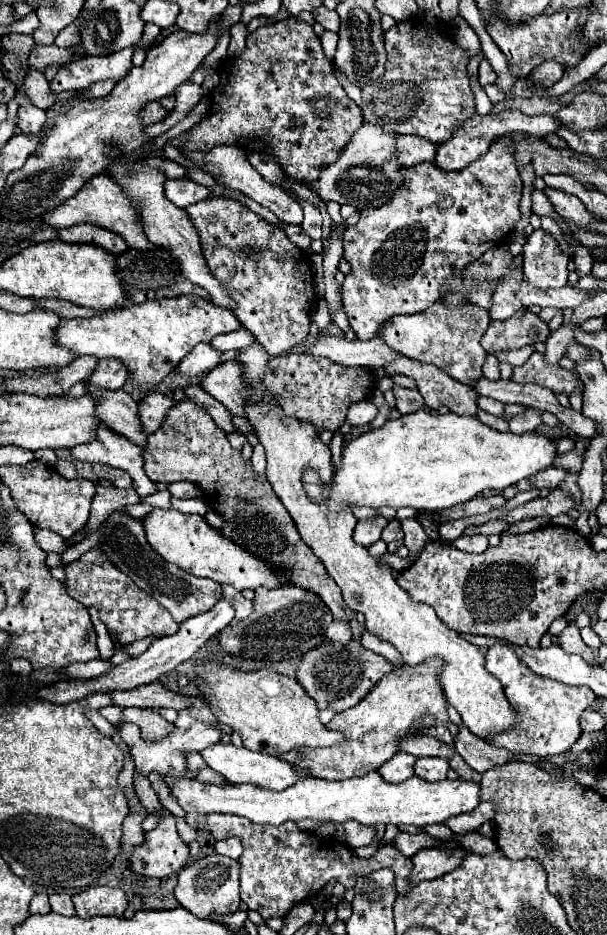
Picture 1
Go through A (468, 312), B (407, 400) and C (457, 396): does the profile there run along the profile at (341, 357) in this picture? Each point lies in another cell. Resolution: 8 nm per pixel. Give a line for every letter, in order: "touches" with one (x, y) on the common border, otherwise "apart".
A: touches (388, 345)
B: apart
C: touches (390, 361)

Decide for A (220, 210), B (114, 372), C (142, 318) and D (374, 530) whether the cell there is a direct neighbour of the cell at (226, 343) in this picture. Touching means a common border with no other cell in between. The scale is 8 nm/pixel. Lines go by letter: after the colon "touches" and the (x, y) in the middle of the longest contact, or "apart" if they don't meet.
A: touches (249, 331)
B: apart
C: touches (225, 332)
D: apart

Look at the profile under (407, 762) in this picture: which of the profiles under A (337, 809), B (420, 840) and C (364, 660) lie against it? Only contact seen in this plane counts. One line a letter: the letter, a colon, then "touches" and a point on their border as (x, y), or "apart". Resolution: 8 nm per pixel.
A: touches (393, 782)
B: apart
C: apart

